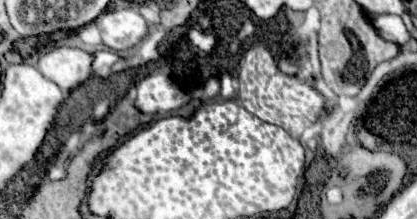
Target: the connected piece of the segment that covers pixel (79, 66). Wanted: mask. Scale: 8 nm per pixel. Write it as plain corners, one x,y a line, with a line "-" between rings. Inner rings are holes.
54,48
38,60
38,70
64,90
84,84
92,76
94,54
80,48

